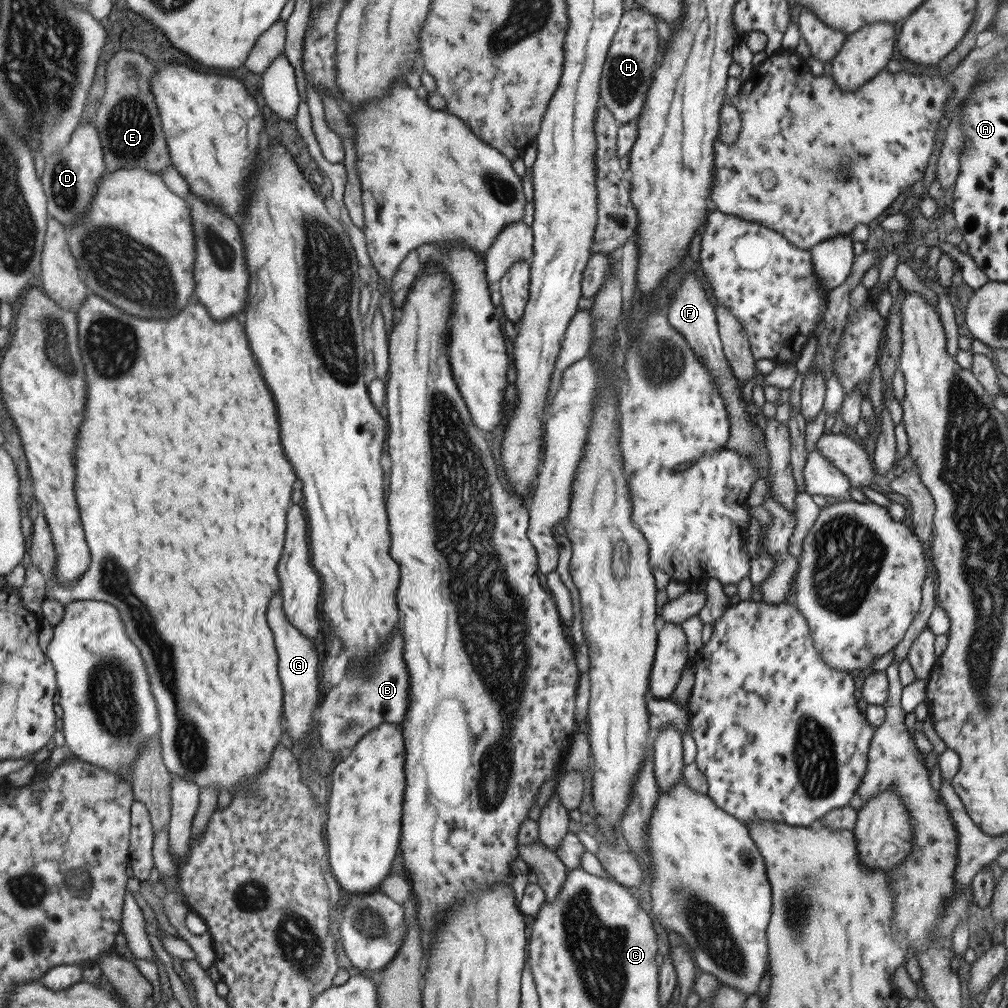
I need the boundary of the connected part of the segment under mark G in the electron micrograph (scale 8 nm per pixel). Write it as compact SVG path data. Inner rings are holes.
M280 590L270 596L265 609L265 620L271 629L277 654L277 673L283 695L282 715L285 717L287 734L293 740L302 740L303 734L312 728L311 716L314 718L315 711L319 708L324 697L319 689L321 674L319 673L319 664L321 664L319 644L309 641L307 637L303 637L294 626L289 624L282 611Z

